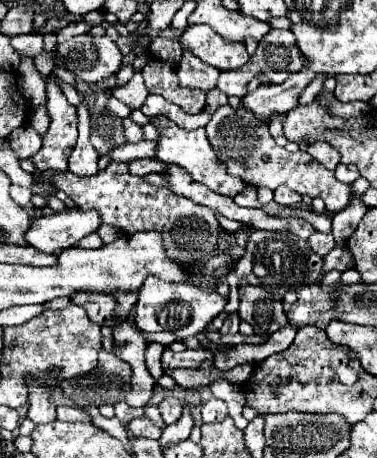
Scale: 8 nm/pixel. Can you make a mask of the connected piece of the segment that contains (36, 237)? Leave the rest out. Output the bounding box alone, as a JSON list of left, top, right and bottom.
[25,209,101,253]

